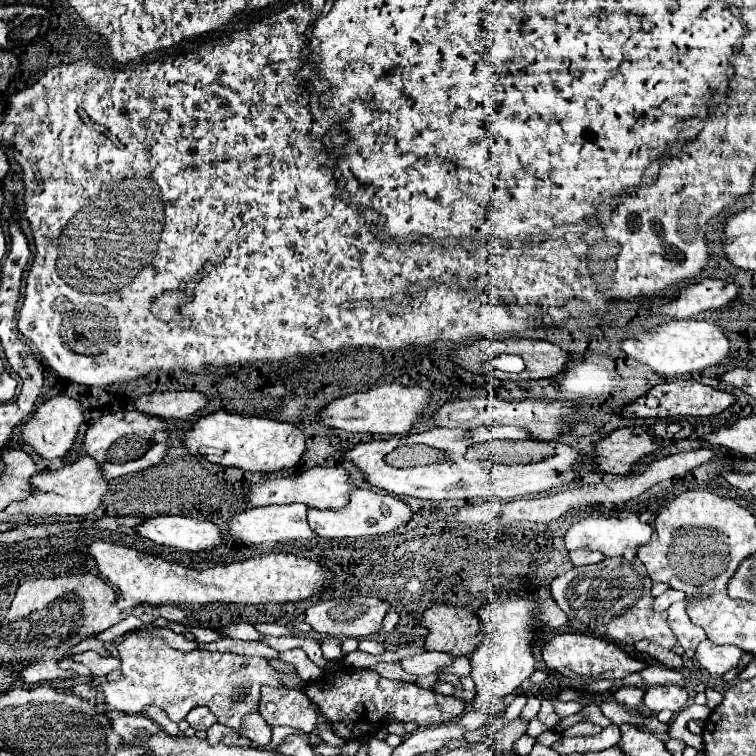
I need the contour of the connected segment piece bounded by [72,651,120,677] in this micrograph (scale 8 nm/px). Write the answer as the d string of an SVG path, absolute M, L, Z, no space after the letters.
M86 651L86 653L78 653L72 657L78 663L88 665L88 669L92 671L92 675L96 677L106 677L108 673L120 669L120 659L118 657L102 657L96 651Z

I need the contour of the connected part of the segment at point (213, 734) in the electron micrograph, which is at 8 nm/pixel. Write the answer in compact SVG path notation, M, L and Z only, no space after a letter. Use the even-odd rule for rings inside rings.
M214 723L208 731L208 743L216 745L216 743L224 743L224 745L250 745L250 739L240 737L236 731L232 731L230 727L222 725L222 723Z

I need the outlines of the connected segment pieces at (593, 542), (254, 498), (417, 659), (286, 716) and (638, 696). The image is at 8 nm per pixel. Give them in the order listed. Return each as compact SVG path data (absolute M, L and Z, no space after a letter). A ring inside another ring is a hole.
M606 513L600 517L584 517L580 521L576 521L564 535L564 545L568 551L574 549L592 549L592 551L600 551L606 557L616 557L616 555L624 555L626 549L634 549L640 547L644 543L648 543L652 537L652 527L648 523L642 523L638 519L638 515L632 513L624 513L624 515L614 515L614 513Z
M342 465L332 467L312 467L306 471L298 471L294 477L280 477L270 479L262 485L252 485L248 493L250 507L262 507L262 505L286 505L286 503L306 503L316 509L340 509L348 505L348 495L356 489L354 483L348 481L348 471Z
M428 651L422 655L414 655L410 659L402 659L402 667L408 673L416 673L416 675L428 675L428 673L438 673L438 669L448 667L454 663L454 655L448 653L436 653L436 651Z
M264 687L258 713L270 727L288 725L302 733L310 733L312 729L316 729L318 721L314 703L300 689Z
M620 687L614 693L614 701L626 709L638 711L644 701L644 689L642 687Z

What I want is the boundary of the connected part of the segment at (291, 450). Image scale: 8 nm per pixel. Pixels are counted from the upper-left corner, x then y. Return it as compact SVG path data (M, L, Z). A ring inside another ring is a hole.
M216 411L212 415L202 417L184 437L184 443L190 453L200 453L212 463L260 473L292 469L306 453L306 433L298 425L254 415L244 417L226 411Z

